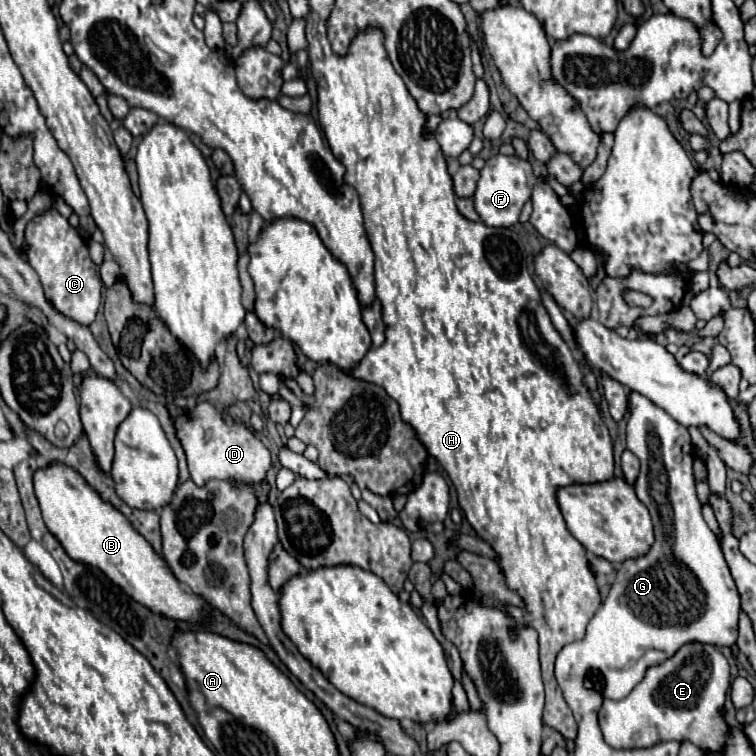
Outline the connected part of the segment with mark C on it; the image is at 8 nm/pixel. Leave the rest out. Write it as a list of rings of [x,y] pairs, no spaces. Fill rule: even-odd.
[[[50,208],[36,214],[28,222],[24,236],[26,236],[24,242],[28,246],[28,252],[26,252],[28,264],[40,276],[46,298],[54,304],[58,312],[74,318],[80,324],[86,324],[86,326],[92,324],[100,306],[102,280],[96,270],[96,264],[88,254],[88,244],[80,238],[76,228],[70,226],[60,212]]]

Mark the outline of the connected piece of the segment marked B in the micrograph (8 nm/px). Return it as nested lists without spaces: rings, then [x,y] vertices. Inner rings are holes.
[[[52,464],[38,470],[34,474],[34,490],[48,530],[62,542],[64,550],[76,562],[100,568],[130,598],[148,606],[156,614],[188,622],[204,620],[208,616],[210,604],[206,604],[200,596],[186,594],[166,560],[160,558],[152,546],[134,532],[132,524],[112,504],[104,502],[76,470],[64,464]]]

